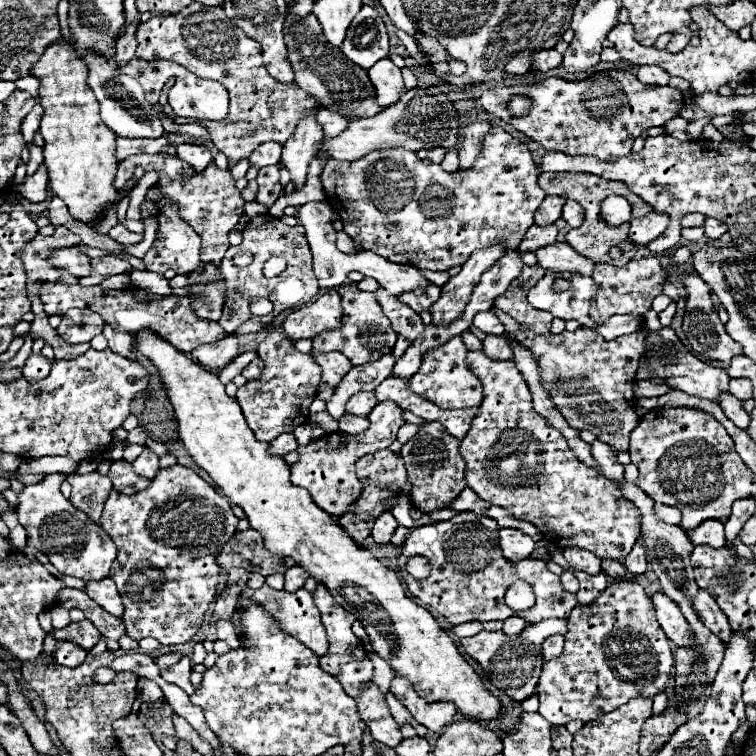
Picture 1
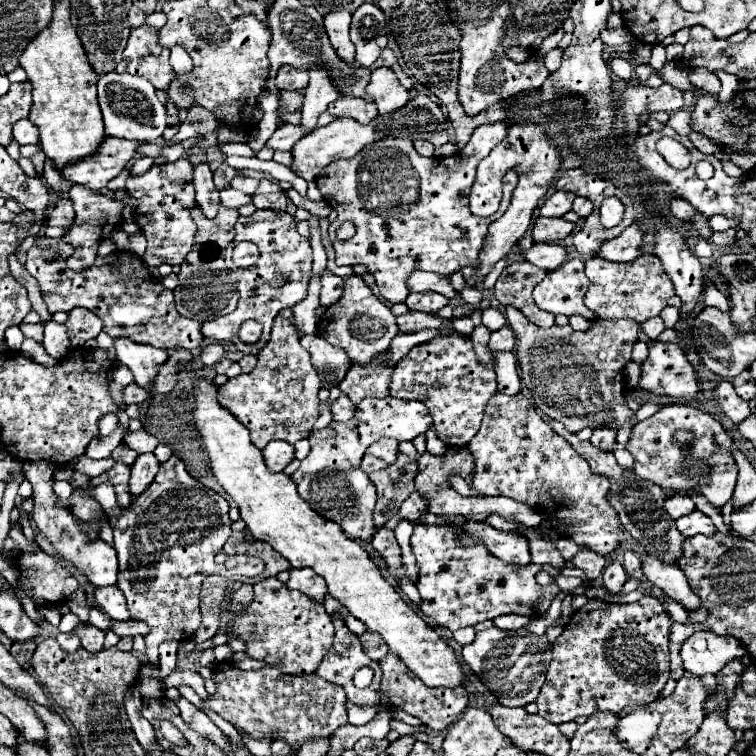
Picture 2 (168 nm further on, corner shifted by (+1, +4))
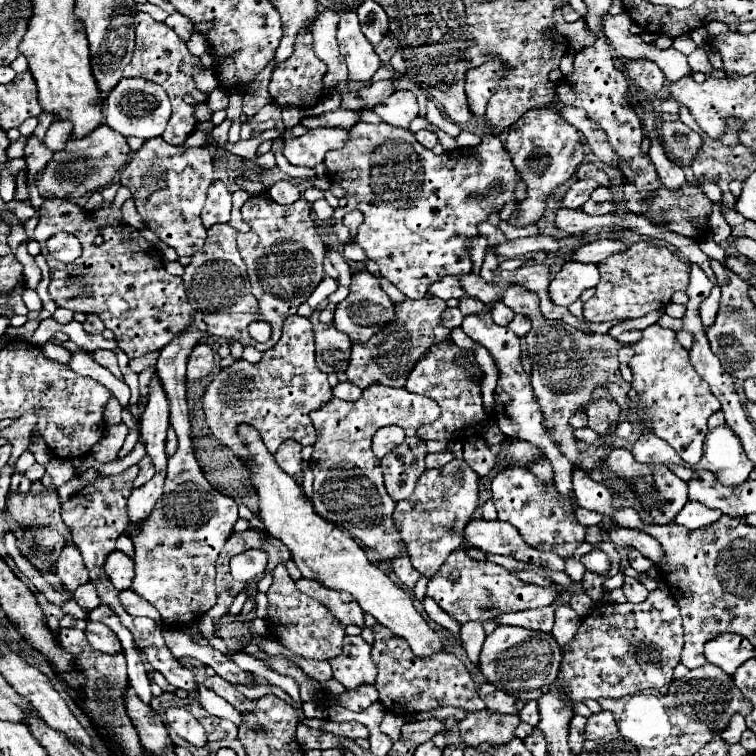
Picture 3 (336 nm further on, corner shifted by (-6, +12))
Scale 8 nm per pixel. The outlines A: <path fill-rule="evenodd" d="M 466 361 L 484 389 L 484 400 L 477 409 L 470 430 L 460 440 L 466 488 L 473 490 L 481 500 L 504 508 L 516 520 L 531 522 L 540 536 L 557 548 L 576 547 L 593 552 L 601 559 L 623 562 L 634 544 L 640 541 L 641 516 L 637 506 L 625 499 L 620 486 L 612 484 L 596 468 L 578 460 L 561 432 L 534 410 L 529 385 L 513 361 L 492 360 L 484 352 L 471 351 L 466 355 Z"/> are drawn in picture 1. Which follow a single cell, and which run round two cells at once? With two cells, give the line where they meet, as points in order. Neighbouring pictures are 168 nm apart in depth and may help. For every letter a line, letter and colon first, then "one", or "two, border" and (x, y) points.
A: one

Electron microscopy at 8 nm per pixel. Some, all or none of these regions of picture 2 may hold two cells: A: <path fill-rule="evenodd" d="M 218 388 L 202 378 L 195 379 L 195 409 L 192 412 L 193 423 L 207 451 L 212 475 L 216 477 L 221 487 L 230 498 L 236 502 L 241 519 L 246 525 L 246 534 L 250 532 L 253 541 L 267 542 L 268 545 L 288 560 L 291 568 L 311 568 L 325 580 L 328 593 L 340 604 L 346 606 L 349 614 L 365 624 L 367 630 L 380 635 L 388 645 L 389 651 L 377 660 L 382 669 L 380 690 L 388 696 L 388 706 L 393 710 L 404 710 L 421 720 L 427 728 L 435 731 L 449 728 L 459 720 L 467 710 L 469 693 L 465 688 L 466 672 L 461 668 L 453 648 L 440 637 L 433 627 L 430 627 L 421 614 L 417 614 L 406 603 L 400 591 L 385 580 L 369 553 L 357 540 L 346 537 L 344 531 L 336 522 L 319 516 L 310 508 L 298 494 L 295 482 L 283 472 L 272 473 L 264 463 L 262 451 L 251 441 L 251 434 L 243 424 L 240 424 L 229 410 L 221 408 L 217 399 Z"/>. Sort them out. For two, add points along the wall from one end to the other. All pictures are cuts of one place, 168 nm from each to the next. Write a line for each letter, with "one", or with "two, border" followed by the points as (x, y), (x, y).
A: two, border (389, 651), (395, 653), (427, 685), (434, 687), (456, 687), (462, 685), (464, 687)

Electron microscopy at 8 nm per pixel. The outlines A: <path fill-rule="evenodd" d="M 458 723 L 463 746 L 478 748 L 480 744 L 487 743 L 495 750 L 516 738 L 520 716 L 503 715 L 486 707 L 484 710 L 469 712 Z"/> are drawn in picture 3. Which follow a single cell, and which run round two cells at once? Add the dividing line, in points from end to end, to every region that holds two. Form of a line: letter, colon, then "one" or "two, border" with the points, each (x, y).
A: one

